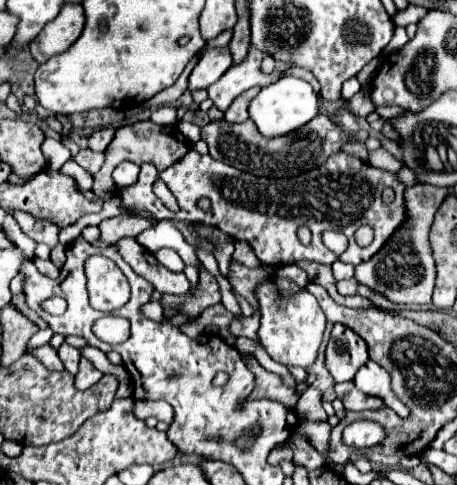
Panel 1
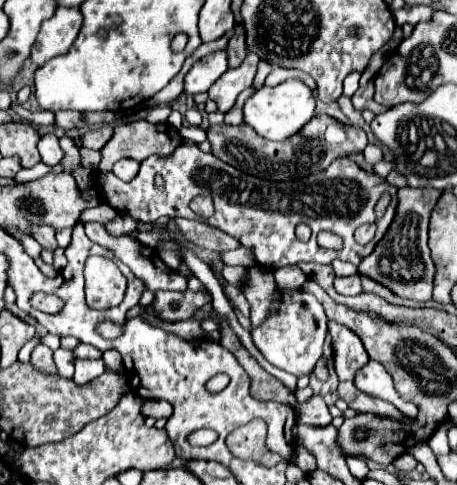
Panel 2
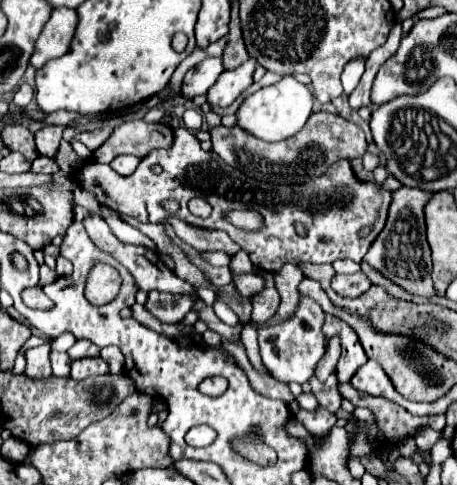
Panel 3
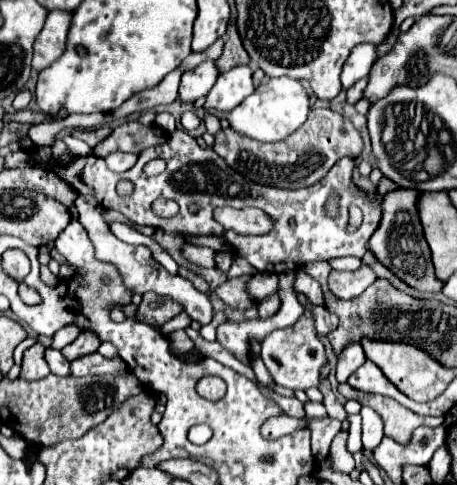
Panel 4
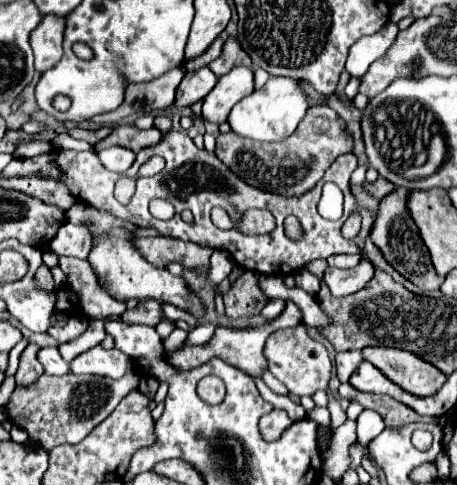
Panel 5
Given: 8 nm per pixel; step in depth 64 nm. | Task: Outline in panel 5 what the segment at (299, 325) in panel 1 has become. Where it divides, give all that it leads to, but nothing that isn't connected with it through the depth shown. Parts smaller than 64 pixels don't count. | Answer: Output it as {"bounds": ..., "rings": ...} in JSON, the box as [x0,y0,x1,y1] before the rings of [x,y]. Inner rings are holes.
{"bounds":[264,324,332,396],"rings":[[[298,324],[296,328],[284,328],[272,332],[266,340],[264,348],[268,368],[270,372],[296,396],[314,396],[318,390],[328,390],[330,376],[332,376],[332,362],[328,358],[328,352],[324,344],[312,340],[306,332],[304,324]]]}

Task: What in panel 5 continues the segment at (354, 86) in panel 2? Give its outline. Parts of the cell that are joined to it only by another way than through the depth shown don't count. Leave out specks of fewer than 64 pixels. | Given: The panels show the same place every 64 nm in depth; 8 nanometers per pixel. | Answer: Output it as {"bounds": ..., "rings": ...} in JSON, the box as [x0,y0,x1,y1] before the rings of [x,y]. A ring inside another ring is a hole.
{"bounds":[346,20,398,78],"rings":[[[388,20],[376,34],[362,36],[350,48],[350,56],[346,62],[346,70],[350,72],[350,76],[360,78],[362,72],[368,70],[368,66],[392,46],[396,34],[398,34],[398,26],[392,20]]]}

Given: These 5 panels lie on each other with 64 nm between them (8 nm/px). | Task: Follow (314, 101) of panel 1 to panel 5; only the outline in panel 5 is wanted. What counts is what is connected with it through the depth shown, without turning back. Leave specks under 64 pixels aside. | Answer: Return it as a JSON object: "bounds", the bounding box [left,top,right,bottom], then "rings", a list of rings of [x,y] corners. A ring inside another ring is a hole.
{"bounds":[228,76,308,142],"rings":[[[272,76],[264,88],[254,90],[250,96],[242,98],[230,112],[228,116],[228,124],[232,128],[232,132],[250,138],[250,140],[258,140],[258,142],[278,142],[288,138],[298,122],[304,118],[308,110],[308,102],[306,96],[302,92],[302,88],[298,86],[296,80],[292,78],[278,78]]]}

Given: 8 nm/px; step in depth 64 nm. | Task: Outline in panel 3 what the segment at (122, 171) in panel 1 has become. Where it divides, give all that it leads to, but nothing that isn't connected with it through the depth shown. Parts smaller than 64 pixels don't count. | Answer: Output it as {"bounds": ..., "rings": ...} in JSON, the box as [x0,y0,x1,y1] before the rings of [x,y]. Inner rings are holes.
{"bounds":[110,154,140,174],"rings":[[[122,154],[122,156],[116,156],[112,162],[110,162],[110,166],[112,166],[112,170],[116,170],[118,174],[132,174],[134,170],[136,170],[136,166],[138,166],[138,162],[140,162],[140,158],[136,158],[136,156],[130,156],[130,154]]]}

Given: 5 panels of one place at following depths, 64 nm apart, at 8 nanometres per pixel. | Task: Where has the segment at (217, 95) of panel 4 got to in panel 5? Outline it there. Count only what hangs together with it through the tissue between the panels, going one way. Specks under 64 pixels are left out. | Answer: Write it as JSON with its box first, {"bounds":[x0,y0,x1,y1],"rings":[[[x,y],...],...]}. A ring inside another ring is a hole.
{"bounds":[202,68,254,124],"rings":[[[232,68],[232,72],[218,78],[216,86],[204,98],[202,118],[214,124],[228,120],[232,106],[254,90],[254,74],[250,68]]]}

